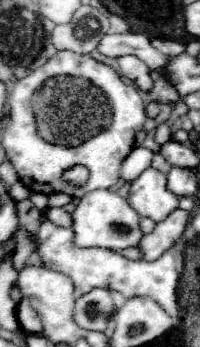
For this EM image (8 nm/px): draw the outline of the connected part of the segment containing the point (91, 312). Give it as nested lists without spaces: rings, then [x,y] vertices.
[[[94,289],[76,301],[76,323],[88,331],[104,331],[114,313],[114,297],[106,289]]]

